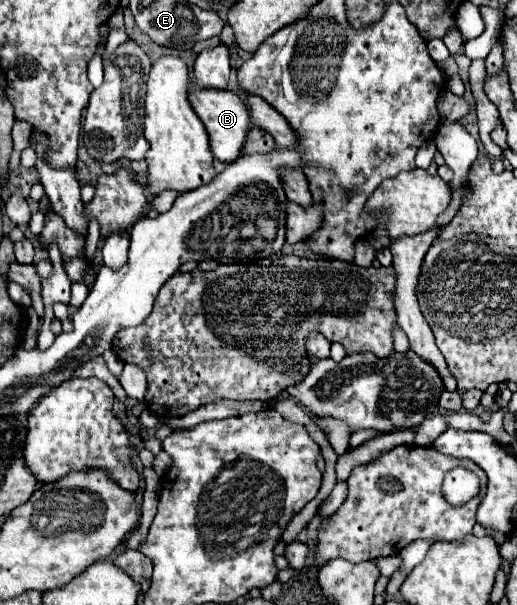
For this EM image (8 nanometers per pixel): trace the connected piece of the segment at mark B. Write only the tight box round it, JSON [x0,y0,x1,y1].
[190,86,250,164]

